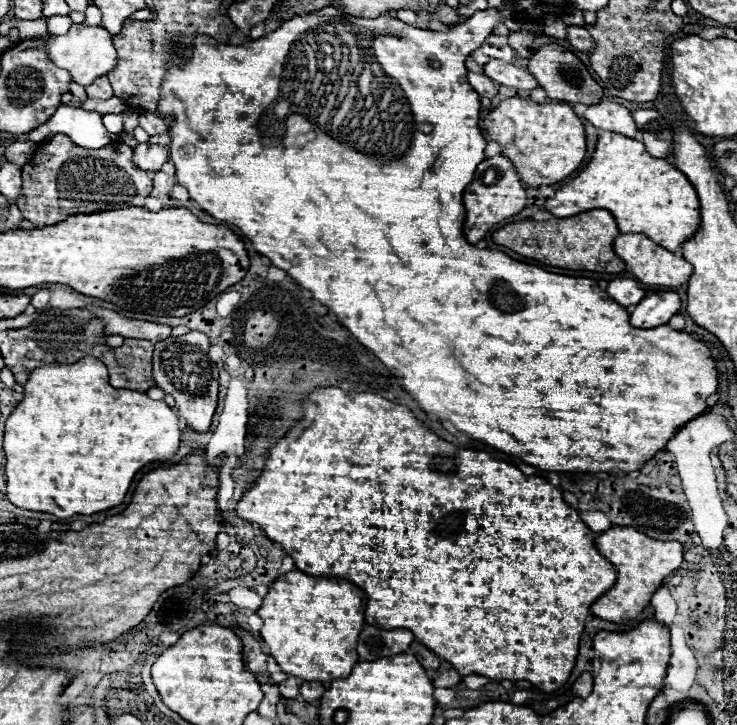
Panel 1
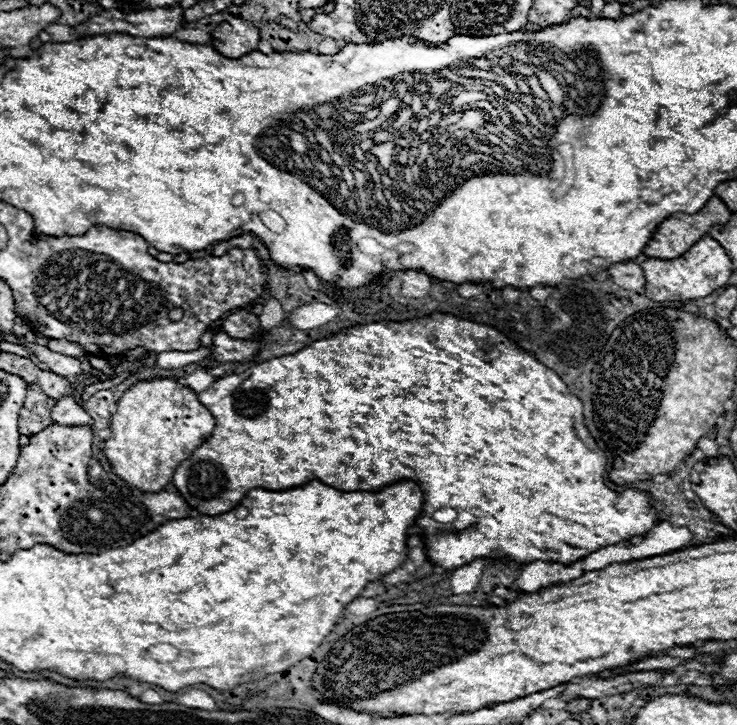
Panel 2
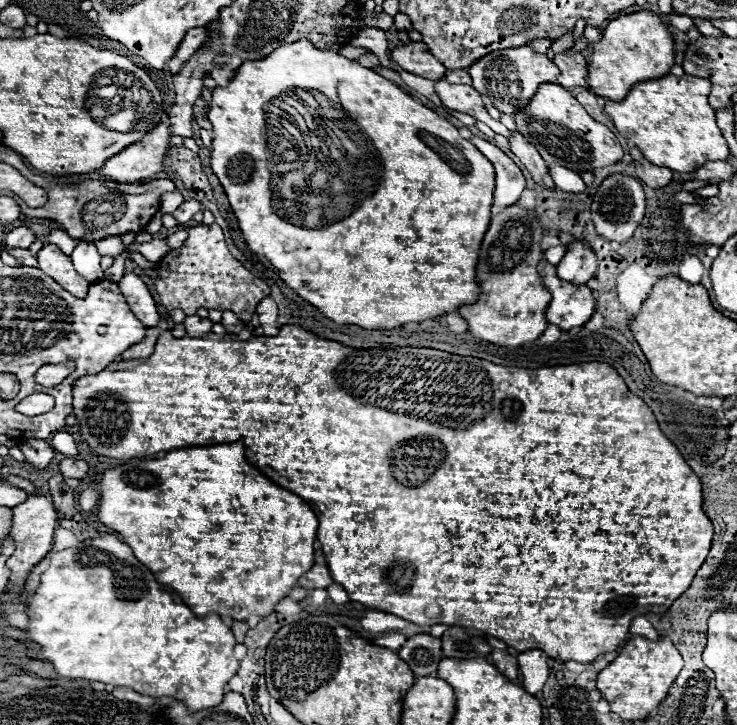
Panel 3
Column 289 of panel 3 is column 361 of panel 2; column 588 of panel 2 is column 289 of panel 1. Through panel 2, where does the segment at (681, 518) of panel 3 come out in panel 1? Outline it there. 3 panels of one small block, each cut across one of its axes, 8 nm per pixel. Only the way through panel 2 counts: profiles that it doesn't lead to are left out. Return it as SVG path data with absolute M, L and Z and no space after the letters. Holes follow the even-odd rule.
M324 388L324 390L316 390L312 392L306 400L304 400L304 408L306 408L306 416L300 424L294 426L292 432L286 434L286 438L282 438L272 450L270 450L270 456L268 456L268 462L266 462L266 468L262 472L262 476L258 478L256 486L252 490L248 490L242 500L238 502L236 506L236 514L244 520L250 520L250 522L256 522L270 540L278 542L286 554L290 554L294 558L294 564L298 570L306 572L306 574L314 574L314 576L336 576L336 578L344 578L344 580L350 580L354 582L356 586L360 586L364 592L366 592L367 603L364 609L364 619L368 624L378 624L380 628L406 628L410 632L414 632L414 638L424 644L428 650L432 650L438 658L450 662L454 668L458 668L458 674L460 676L468 676L468 674L478 674L478 676L486 676L486 678L492 678L492 680L528 680L532 682L536 688L544 690L544 692L554 692L558 690L560 686L566 684L574 664L576 664L576 656L578 656L578 642L580 642L580 634L584 630L584 620L588 618L590 614L590 604L602 596L602 592L606 592L606 588L610 588L610 584L614 584L614 566L598 554L598 550L594 548L594 532L580 520L580 514L578 510L570 508L564 500L562 500L562 492L552 486L548 480L544 478L536 478L536 476L526 476L522 474L518 468L514 468L512 464L506 464L506 462L500 462L500 460L495 460L485 451L476 451L476 450L467 450L469 452L469 460L464 460L458 456L458 450L454 444L442 440L440 436L436 436L434 432L430 432L428 426L424 426L408 406L404 404L394 404L378 394L366 394L366 392L344 392L340 388Z

